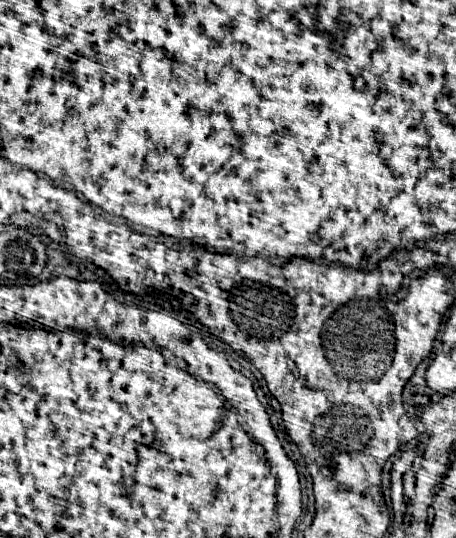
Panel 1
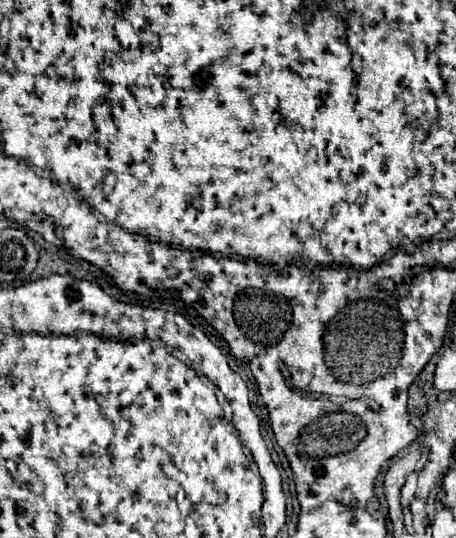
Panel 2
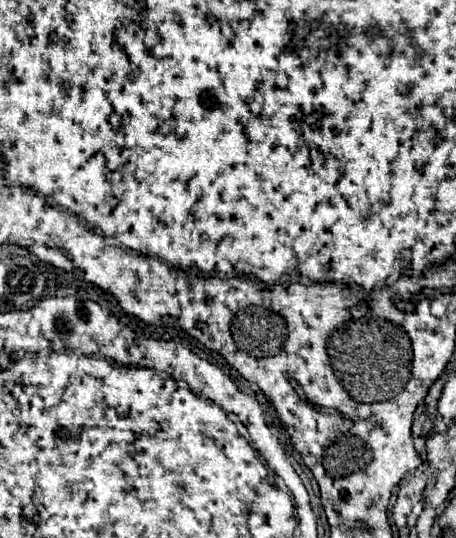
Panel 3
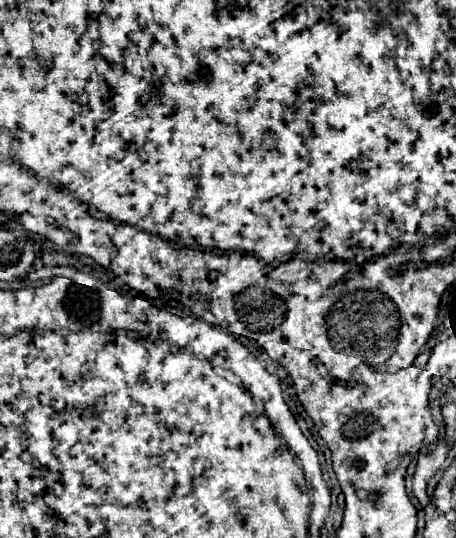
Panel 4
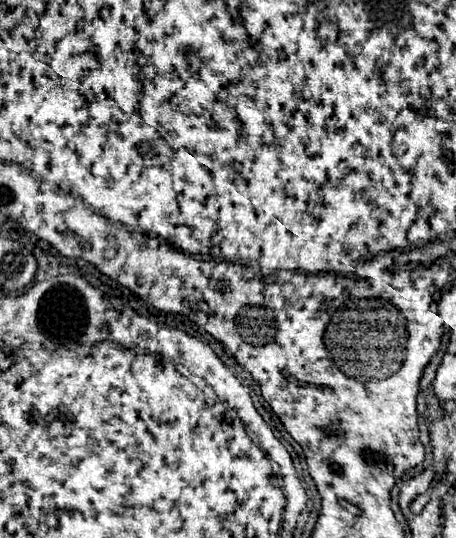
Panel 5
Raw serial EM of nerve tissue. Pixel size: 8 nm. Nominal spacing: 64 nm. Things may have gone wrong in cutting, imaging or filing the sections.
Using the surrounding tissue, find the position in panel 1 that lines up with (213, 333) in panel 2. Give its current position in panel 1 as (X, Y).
(211, 336)

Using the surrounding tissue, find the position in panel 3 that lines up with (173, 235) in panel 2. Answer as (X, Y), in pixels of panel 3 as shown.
(172, 250)

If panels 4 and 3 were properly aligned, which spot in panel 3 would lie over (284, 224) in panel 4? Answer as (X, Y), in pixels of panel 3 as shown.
(287, 250)

